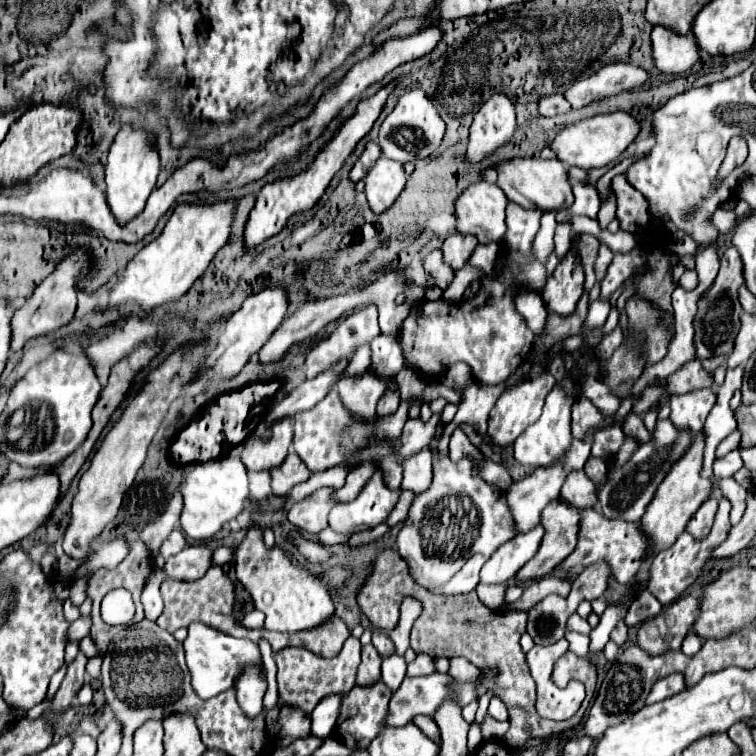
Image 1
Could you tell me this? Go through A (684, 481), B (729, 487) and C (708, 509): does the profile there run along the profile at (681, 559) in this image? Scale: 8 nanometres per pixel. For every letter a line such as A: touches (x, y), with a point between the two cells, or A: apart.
A: touches (674, 541)
B: touches (730, 509)
C: touches (711, 526)

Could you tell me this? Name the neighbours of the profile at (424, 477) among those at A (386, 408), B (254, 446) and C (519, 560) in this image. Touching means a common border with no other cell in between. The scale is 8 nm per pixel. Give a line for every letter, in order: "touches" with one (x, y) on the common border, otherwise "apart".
A: apart
B: apart
C: apart

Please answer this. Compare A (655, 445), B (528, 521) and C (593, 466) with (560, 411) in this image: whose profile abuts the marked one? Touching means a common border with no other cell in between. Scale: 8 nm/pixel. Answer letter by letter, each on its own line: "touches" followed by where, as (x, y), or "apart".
A: apart
B: touches (558, 461)
C: apart

